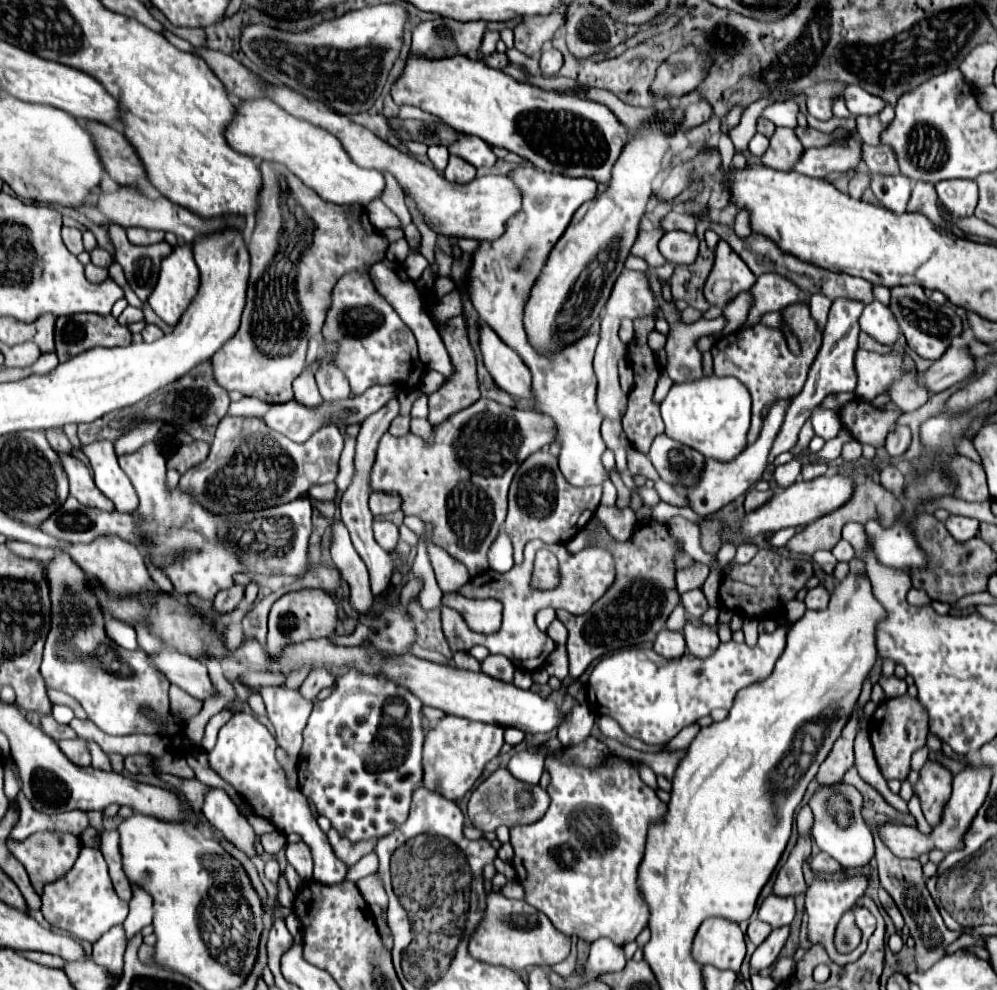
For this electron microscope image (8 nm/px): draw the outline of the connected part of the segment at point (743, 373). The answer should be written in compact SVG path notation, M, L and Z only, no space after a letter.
M802 300L800 304L793 304L781 311L782 317L788 317L788 322L792 330L800 338L802 352L800 356L794 356L784 340L784 334L780 330L772 330L768 326L750 326L750 328L740 328L732 334L726 334L716 340L712 346L712 356L714 356L714 374L716 376L734 376L738 378L752 396L752 426L748 430L748 444L756 442L762 426L762 418L766 416L770 404L776 398L794 398L804 382L808 368L812 360L816 358L816 352L822 344L822 334L818 334L818 328L810 316L808 301Z

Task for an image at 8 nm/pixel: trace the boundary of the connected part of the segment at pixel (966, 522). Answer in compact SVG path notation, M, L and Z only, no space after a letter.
M950 516L946 520L946 528L948 532L954 536L954 540L958 542L966 542L970 538L974 538L978 534L978 520L974 518L966 518L966 516Z

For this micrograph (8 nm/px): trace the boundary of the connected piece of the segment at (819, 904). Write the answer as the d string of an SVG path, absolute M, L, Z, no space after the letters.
M814 874L814 880L806 892L806 914L808 914L808 924L810 924L810 940L816 944L824 944L828 956L840 966L848 964L848 962L854 962L858 958L856 950L850 952L850 954L840 954L836 948L834 948L834 934L836 934L836 926L840 922L840 918L852 910L854 916L856 916L856 924L858 928L862 930L862 942L866 944L870 934L874 932L874 926L876 926L876 920L874 916L858 906L858 900L864 896L864 892L868 890L870 886L870 878L866 874L852 874L852 876L842 876L842 878L822 878L818 874Z

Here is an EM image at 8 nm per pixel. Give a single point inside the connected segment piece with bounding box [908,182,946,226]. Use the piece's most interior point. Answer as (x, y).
(924, 198)

